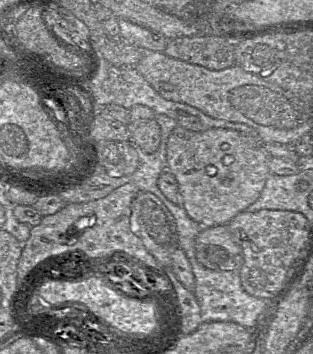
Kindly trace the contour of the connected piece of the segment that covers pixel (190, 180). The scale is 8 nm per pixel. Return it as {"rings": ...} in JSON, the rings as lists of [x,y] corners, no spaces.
{"rings":[[[178,125],[167,142],[167,170],[178,183],[183,208],[202,227],[228,224],[259,198],[271,174],[270,158],[259,139],[231,129],[194,132]]]}

